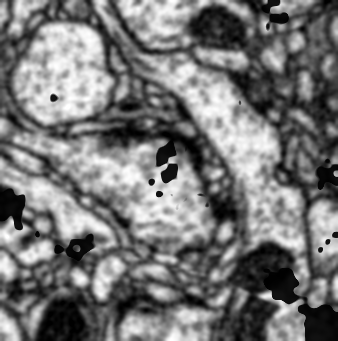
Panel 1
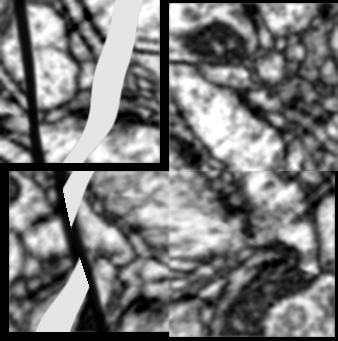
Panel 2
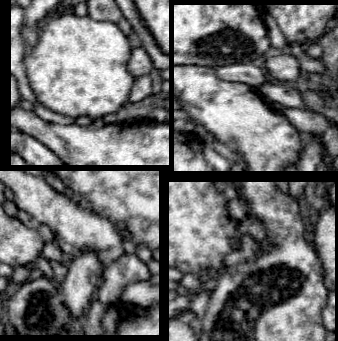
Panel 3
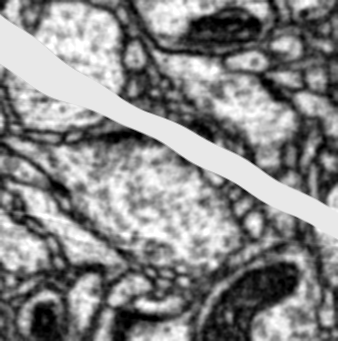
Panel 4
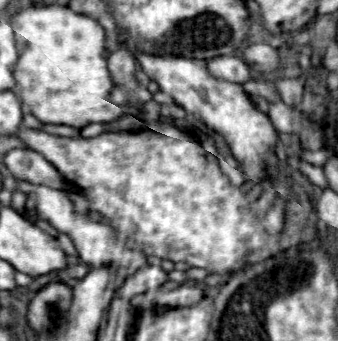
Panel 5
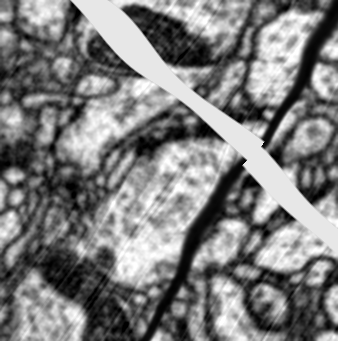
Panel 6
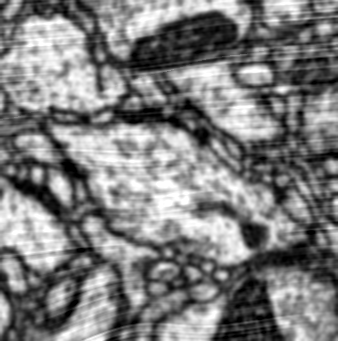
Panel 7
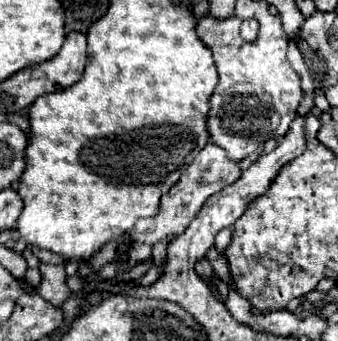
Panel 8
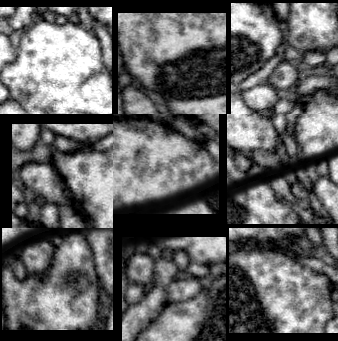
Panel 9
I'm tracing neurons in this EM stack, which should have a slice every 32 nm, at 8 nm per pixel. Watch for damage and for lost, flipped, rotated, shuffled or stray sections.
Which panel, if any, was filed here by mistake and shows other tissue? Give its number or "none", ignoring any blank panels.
8

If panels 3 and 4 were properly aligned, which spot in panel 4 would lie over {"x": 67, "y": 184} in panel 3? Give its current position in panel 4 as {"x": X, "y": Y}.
{"x": 74, "y": 202}

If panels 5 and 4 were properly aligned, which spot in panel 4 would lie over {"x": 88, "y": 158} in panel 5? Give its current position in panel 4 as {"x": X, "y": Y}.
{"x": 70, "y": 162}

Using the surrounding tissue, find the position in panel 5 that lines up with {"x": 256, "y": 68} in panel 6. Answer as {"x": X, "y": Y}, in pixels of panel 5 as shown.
{"x": 96, "y": 65}

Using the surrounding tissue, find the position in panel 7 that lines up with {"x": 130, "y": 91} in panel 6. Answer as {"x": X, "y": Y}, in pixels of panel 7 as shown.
{"x": 219, "y": 79}

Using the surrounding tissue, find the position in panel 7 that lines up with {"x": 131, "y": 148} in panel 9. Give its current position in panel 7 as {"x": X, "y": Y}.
{"x": 144, "y": 145}

